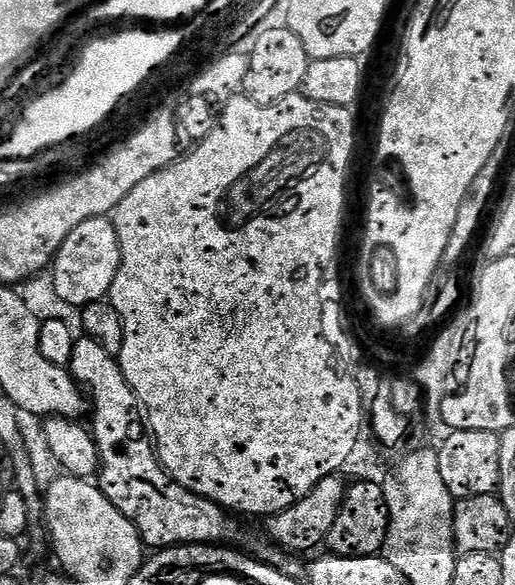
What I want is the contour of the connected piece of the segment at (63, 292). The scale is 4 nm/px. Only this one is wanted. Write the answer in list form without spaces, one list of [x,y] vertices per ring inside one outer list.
[[[109,217],[87,219],[87,223],[79,223],[79,227],[75,227],[75,231],[63,239],[63,247],[59,247],[53,259],[53,289],[65,305],[84,307],[96,301],[104,301],[115,283],[120,262],[119,235],[112,220]]]

